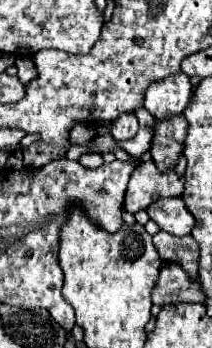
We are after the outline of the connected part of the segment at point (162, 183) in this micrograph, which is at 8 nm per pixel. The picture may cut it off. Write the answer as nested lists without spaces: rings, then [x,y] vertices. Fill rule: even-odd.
[[[139,163],[129,179],[125,193],[125,209],[137,213],[147,209],[153,201],[163,197],[179,197],[183,191],[183,177],[175,171],[159,173],[155,163]]]

